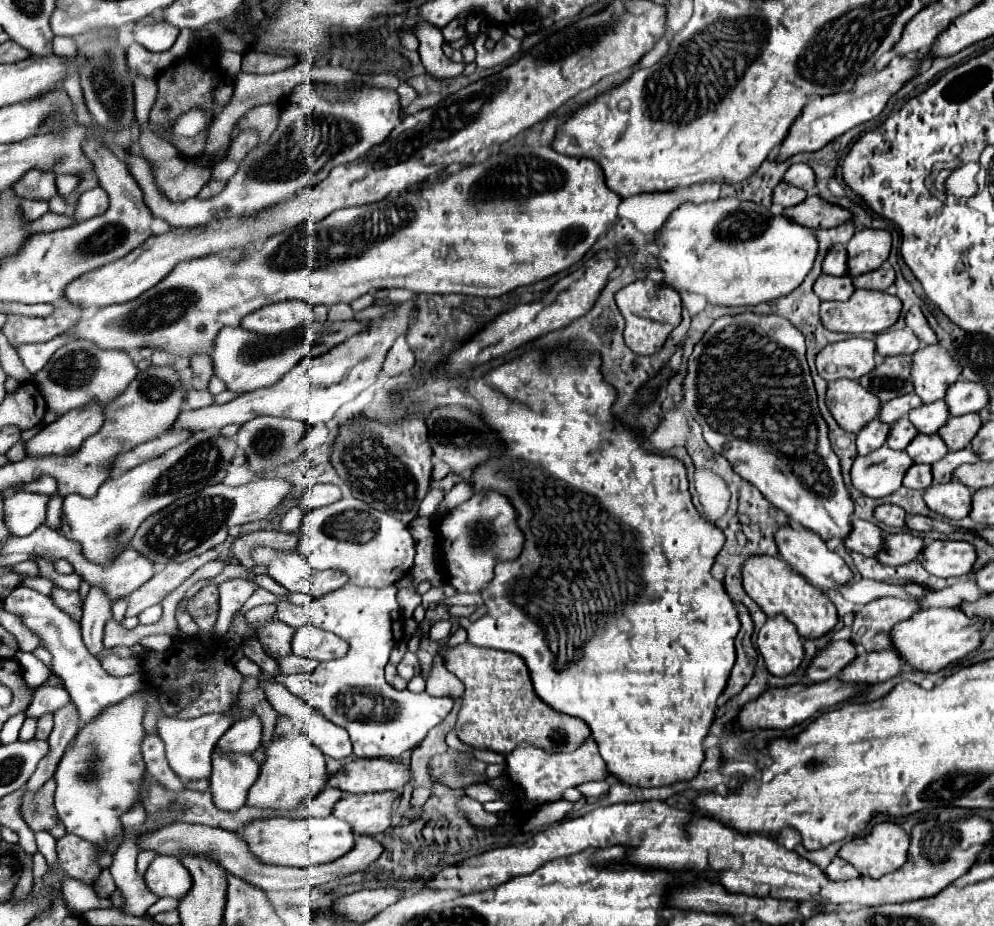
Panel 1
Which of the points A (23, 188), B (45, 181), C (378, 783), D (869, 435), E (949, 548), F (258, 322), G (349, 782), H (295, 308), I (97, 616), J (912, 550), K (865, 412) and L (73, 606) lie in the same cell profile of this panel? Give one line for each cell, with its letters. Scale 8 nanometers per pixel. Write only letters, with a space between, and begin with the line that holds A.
A B
C G
D
E
F H
I
J
K
L

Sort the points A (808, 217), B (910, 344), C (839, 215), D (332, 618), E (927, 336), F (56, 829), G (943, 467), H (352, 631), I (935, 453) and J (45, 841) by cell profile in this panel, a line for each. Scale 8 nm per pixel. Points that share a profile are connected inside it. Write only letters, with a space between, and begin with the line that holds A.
A C
B
D H
E
F
G
I
J

